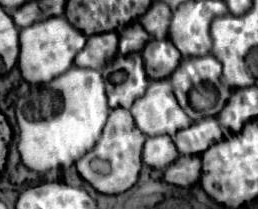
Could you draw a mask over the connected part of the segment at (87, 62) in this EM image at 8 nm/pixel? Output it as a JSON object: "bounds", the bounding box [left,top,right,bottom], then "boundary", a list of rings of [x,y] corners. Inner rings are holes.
{"bounds":[75,32,117,68],"boundary":[[[105,32],[97,36],[89,36],[85,48],[77,54],[75,66],[83,68],[103,68],[109,58],[115,56],[117,52],[117,34],[115,32]]]}

